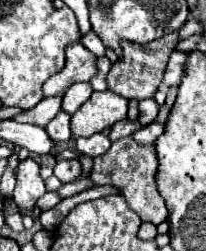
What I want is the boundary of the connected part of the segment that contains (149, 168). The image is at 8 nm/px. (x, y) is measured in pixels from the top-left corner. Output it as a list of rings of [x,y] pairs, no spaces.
[[[131,136],[127,138],[119,138],[111,144],[109,152],[93,158],[93,172],[91,172],[91,180],[99,186],[99,184],[113,184],[115,188],[121,190],[121,194],[125,196],[127,204],[139,214],[139,218],[143,222],[153,222],[153,224],[161,224],[163,220],[167,220],[167,206],[165,200],[161,198],[159,190],[157,190],[157,156],[155,156],[155,146],[141,146],[137,142],[133,142]]]

